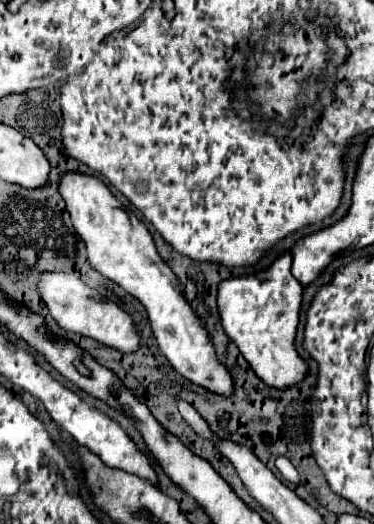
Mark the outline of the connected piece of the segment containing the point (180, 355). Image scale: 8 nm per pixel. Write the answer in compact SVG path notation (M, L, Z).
M65 173L61 177L59 193L67 203L67 211L71 213L71 221L77 235L83 239L87 247L91 267L107 279L115 281L119 287L123 287L127 293L131 293L143 303L151 321L153 335L157 337L159 349L175 367L175 371L179 371L191 383L209 389L211 393L231 397L235 393L231 373L217 359L207 327L187 303L177 275L157 253L153 237L147 231L145 223L137 219L137 215L127 215L123 205L97 177Z

